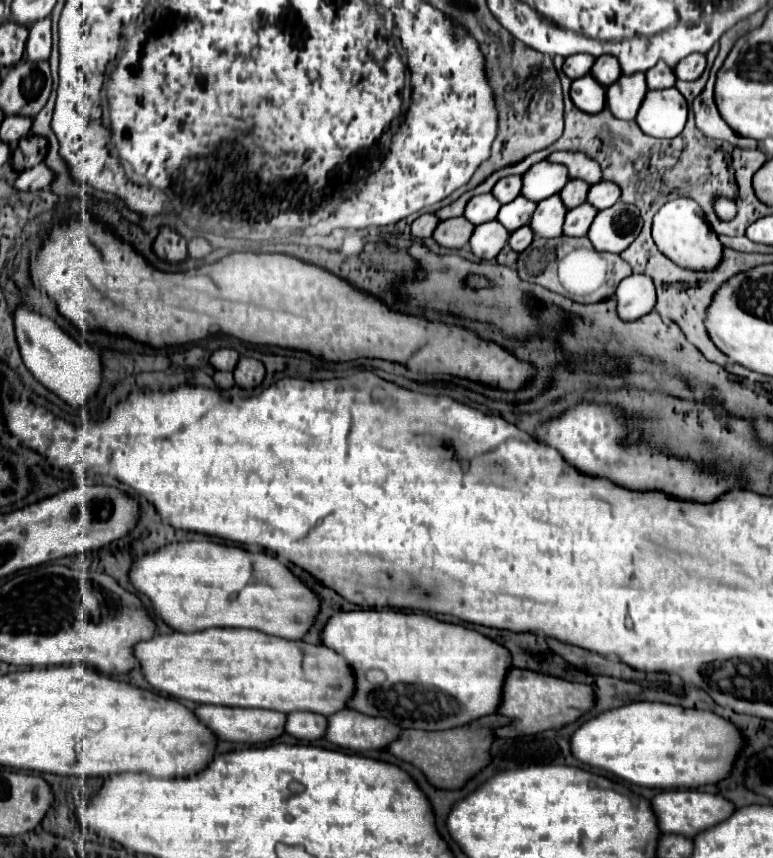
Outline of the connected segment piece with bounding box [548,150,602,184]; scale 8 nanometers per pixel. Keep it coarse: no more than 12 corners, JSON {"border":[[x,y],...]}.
{"border":[[554,152],[548,160],[564,164],[570,178],[590,184],[602,180],[600,164],[584,152]]}

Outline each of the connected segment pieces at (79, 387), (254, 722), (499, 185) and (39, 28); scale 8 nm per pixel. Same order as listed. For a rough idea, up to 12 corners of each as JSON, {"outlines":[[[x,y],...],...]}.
{"outlines":[[[16,310],[22,362],[72,408],[100,390],[102,362],[52,320]],[[204,704],[196,716],[220,740],[262,744],[286,714]],[[506,176],[496,182],[492,194],[508,204],[522,190],[522,176]],[[50,18],[30,28],[26,54],[48,60],[52,48]]]}

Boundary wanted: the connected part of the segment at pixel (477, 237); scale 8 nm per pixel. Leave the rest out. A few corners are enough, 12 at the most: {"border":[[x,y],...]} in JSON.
{"border":[[498,220],[476,226],[470,246],[480,260],[492,260],[510,232]]}

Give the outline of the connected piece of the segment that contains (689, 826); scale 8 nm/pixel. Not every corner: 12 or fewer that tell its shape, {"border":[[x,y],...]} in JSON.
{"border":[[666,790],[652,808],[664,834],[698,836],[736,806],[718,794]]}

